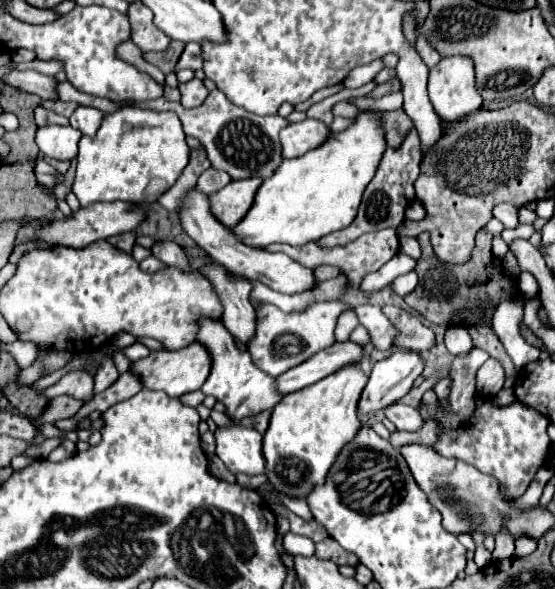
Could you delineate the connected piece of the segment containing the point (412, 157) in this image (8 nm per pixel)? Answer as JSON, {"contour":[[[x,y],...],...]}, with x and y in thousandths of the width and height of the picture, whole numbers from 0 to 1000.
{"contour":[[[739,222],[739,229],[732,233],[732,239],[724,243],[721,253],[695,253],[692,267],[688,267],[688,277],[685,277],[685,287],[677,294],[677,301],[663,311],[659,324],[656,324],[656,334],[652,334],[652,345],[649,345],[649,355],[645,355],[645,365],[641,372],[634,375],[634,382],[627,382],[623,389],[616,392],[602,392],[587,402],[577,406],[577,416],[587,416],[587,419],[605,419],[605,416],[623,416],[638,406],[645,406],[649,399],[656,396],[667,396],[667,392],[685,392],[685,389],[695,389],[695,385],[717,385],[724,375],[728,375],[728,358],[732,351],[746,341],[746,307],[753,304],[753,294],[757,294],[757,273],[760,273],[760,256],[757,256],[757,233],[750,222]]]}

